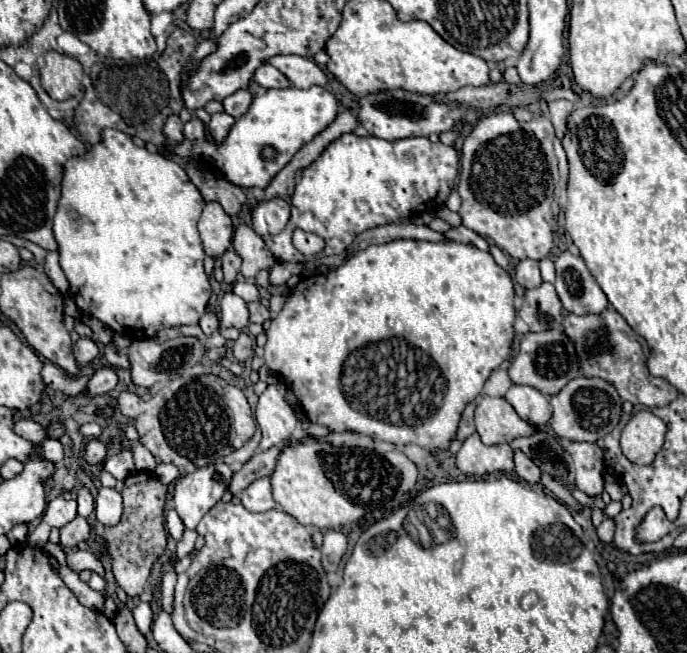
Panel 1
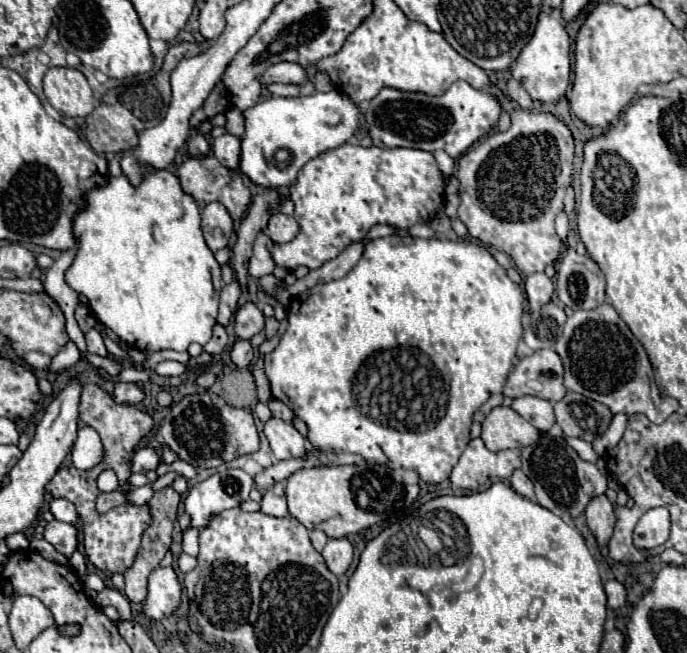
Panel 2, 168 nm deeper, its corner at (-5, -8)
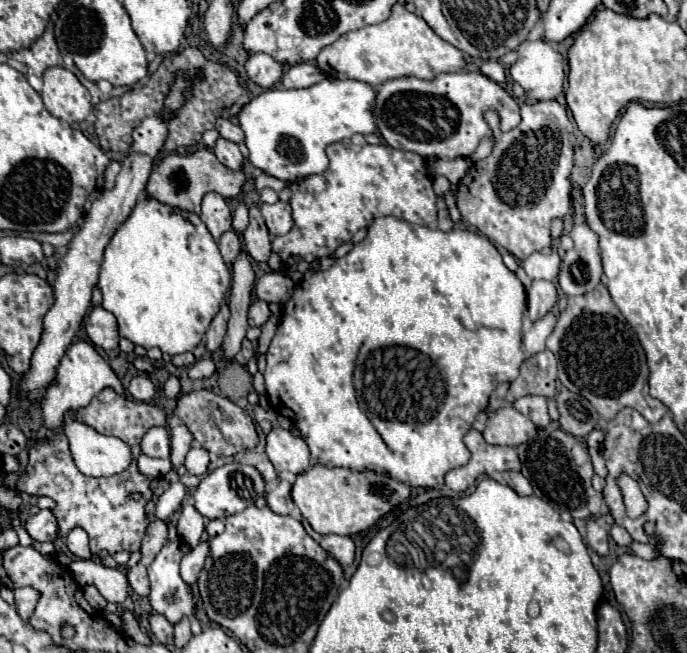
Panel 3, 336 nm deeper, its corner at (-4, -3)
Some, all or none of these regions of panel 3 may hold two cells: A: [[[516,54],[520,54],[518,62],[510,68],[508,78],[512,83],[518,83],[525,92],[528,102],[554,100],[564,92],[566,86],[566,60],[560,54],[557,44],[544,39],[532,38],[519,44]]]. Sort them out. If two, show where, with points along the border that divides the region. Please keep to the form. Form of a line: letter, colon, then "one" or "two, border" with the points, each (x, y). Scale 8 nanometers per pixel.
A: one

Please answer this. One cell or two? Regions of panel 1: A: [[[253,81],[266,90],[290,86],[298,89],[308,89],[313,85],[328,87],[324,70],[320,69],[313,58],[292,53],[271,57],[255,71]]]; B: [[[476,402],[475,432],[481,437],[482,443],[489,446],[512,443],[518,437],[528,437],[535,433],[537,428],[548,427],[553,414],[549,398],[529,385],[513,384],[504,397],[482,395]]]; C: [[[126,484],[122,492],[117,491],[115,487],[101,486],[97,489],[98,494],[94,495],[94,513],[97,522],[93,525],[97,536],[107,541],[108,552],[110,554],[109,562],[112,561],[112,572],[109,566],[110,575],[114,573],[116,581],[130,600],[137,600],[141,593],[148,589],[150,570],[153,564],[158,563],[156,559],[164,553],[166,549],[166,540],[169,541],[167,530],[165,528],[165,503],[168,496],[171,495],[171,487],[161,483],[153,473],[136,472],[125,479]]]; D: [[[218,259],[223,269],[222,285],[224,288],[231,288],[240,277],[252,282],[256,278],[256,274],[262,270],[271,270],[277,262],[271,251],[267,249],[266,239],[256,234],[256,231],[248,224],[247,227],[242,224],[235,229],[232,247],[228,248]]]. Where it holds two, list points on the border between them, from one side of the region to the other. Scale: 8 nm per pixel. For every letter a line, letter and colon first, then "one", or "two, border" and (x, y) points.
A: two, border (267, 62), (277, 68), (292, 85)
B: two, border (504, 397), (525, 420), (536, 428)
C: two, border (121, 492), (122, 512), (117, 523), (107, 525), (97, 522)
D: two, border (232, 247), (241, 260), (238, 271), (240, 276)

